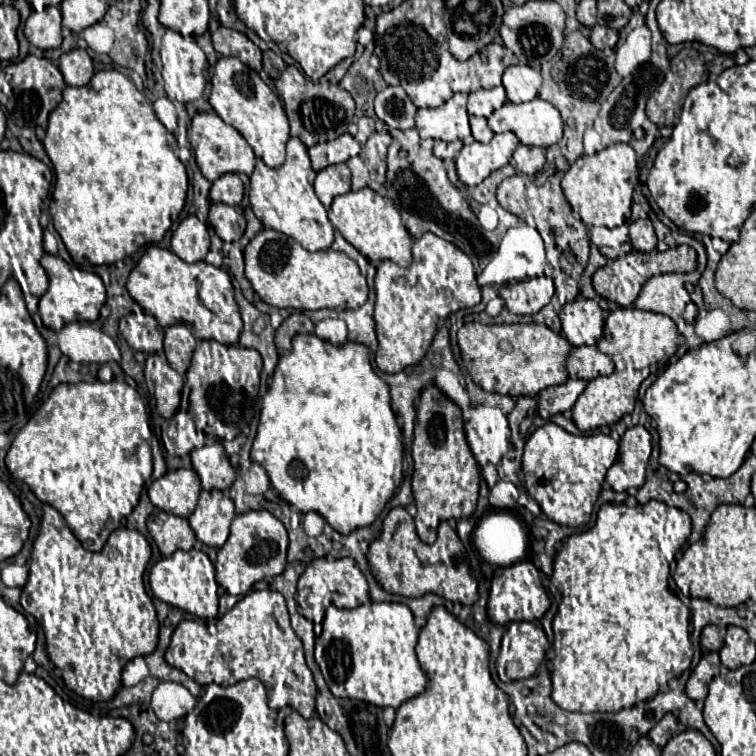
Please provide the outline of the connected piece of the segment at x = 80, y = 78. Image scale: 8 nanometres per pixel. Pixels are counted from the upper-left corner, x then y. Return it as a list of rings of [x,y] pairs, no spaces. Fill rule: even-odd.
[[[80,48],[64,52],[58,60],[58,68],[68,86],[86,86],[94,74],[92,58],[88,56],[86,50]]]

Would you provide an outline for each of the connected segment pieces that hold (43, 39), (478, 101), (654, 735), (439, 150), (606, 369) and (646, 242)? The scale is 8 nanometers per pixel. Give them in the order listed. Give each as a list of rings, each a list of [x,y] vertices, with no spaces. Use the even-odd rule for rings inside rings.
[[[48,6],[42,12],[32,12],[26,20],[24,34],[30,44],[40,50],[58,48],[62,44],[60,36],[60,9],[58,6]]]
[[[502,86],[490,90],[476,90],[468,96],[468,114],[488,118],[492,110],[500,108],[506,102],[506,92]]]
[[[666,714],[666,716],[648,732],[650,740],[652,740],[658,748],[666,746],[666,742],[668,742],[674,734],[678,734],[678,720],[676,720],[674,714]]]
[[[436,142],[436,146],[434,146],[434,154],[436,154],[438,158],[442,158],[442,160],[446,160],[446,158],[454,158],[454,156],[458,154],[460,146],[462,146],[462,142]]]
[[[578,346],[568,356],[568,376],[592,380],[596,376],[608,376],[614,372],[612,360],[602,354],[596,346]]]
[[[634,220],[630,224],[630,242],[638,252],[652,252],[656,248],[656,234],[650,220]]]

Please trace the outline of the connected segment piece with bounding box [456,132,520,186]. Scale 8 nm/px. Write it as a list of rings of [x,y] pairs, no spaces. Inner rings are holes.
[[[512,132],[494,134],[488,144],[472,142],[464,146],[456,158],[458,176],[466,186],[476,186],[488,178],[494,170],[510,164],[512,154],[518,146],[518,138]]]

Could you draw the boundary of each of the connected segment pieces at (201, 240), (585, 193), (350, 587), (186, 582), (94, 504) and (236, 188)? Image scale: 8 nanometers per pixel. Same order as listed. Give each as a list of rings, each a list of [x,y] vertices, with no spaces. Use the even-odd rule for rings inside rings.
[[[196,216],[184,218],[176,232],[172,234],[172,252],[184,262],[204,260],[204,256],[208,254],[208,246],[210,246],[208,228]]]
[[[612,144],[592,156],[580,156],[562,178],[562,192],[570,208],[592,226],[616,228],[630,218],[632,192],[638,184],[638,162],[636,152],[630,144]]]
[[[314,558],[298,580],[296,602],[300,604],[300,612],[304,612],[310,622],[320,624],[328,602],[334,604],[336,608],[356,608],[356,606],[368,604],[370,602],[368,582],[366,582],[364,574],[360,572],[354,558],[340,558],[340,560]]]
[[[178,550],[172,556],[158,560],[150,568],[150,588],[158,600],[204,620],[216,618],[218,614],[218,587],[215,566],[200,550]]]
[[[94,380],[58,384],[38,412],[16,434],[6,454],[6,468],[14,478],[24,480],[42,504],[54,506],[66,518],[70,530],[86,550],[100,552],[108,536],[120,526],[120,520],[136,508],[138,496],[152,476],[151,437],[146,406],[140,394],[126,382]]]
[[[224,174],[216,182],[212,182],[212,188],[210,188],[210,200],[222,202],[228,206],[238,206],[242,202],[242,194],[244,194],[244,188],[238,174]]]

